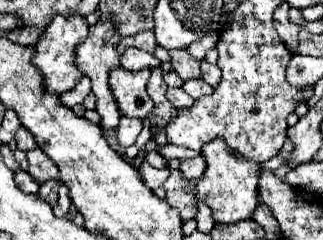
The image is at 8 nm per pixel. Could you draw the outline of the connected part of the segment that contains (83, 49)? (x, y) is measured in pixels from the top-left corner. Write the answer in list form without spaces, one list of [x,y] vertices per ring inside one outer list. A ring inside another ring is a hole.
[[[100,18],[94,26],[90,26],[90,34],[88,34],[86,42],[76,48],[76,62],[80,66],[80,72],[92,80],[92,92],[96,94],[96,100],[98,100],[96,102],[96,112],[102,116],[100,124],[104,128],[116,128],[118,120],[120,120],[120,112],[118,112],[116,100],[114,100],[114,96],[110,92],[110,86],[108,86],[108,72],[112,68],[120,66],[120,54],[116,50],[120,40],[122,38],[116,34],[116,24],[112,20]]]

